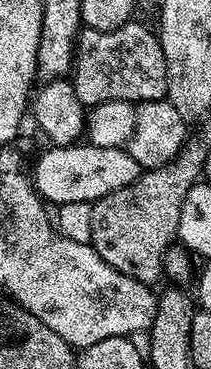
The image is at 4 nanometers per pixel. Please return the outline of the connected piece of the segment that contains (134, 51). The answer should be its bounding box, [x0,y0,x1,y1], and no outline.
[71,19,169,107]

